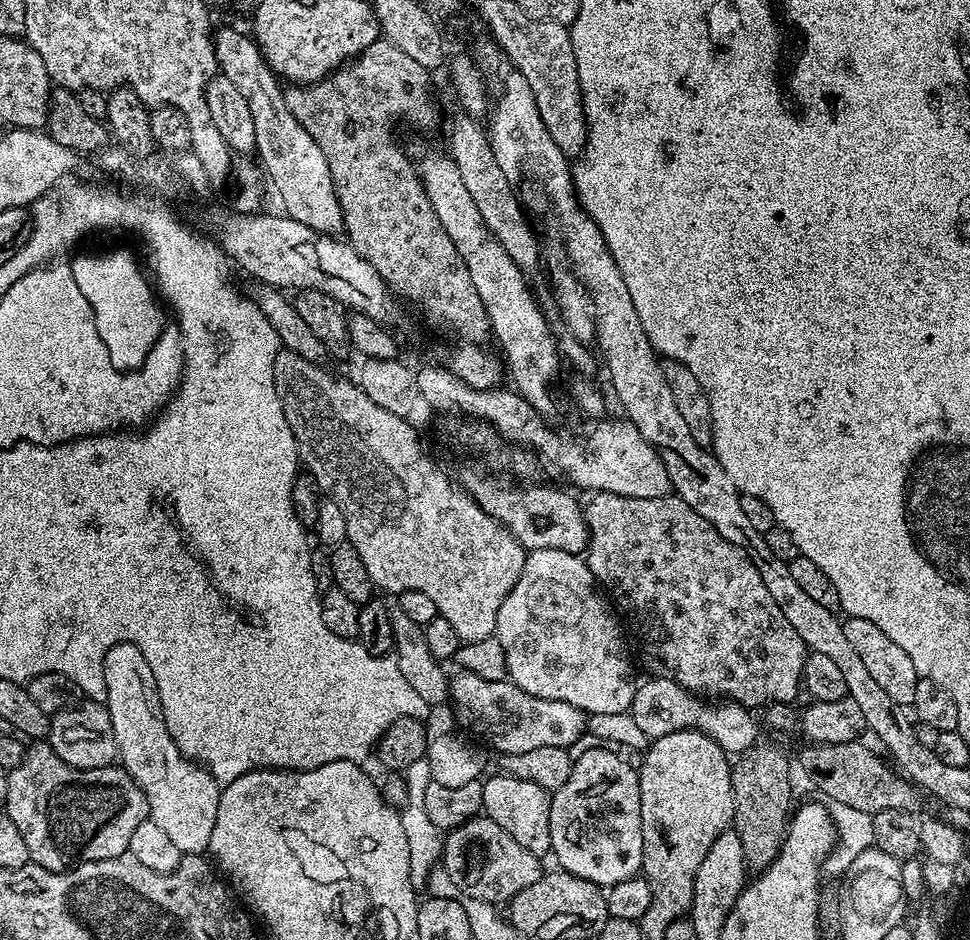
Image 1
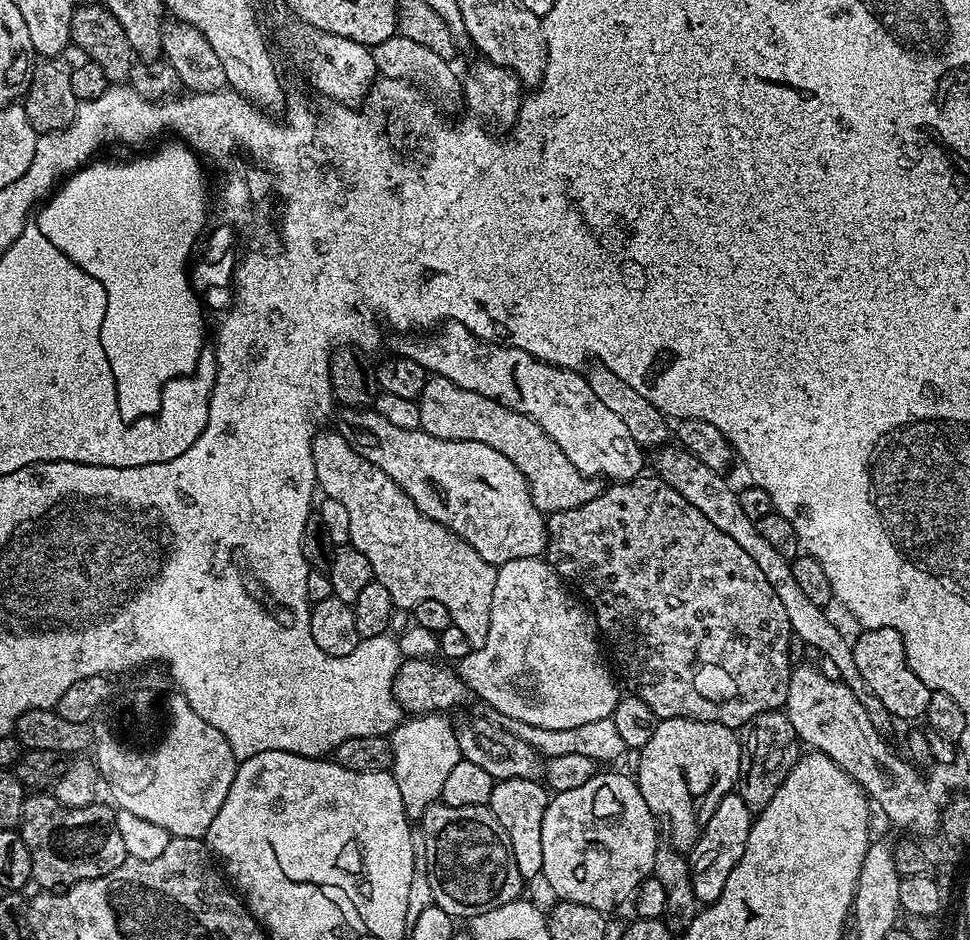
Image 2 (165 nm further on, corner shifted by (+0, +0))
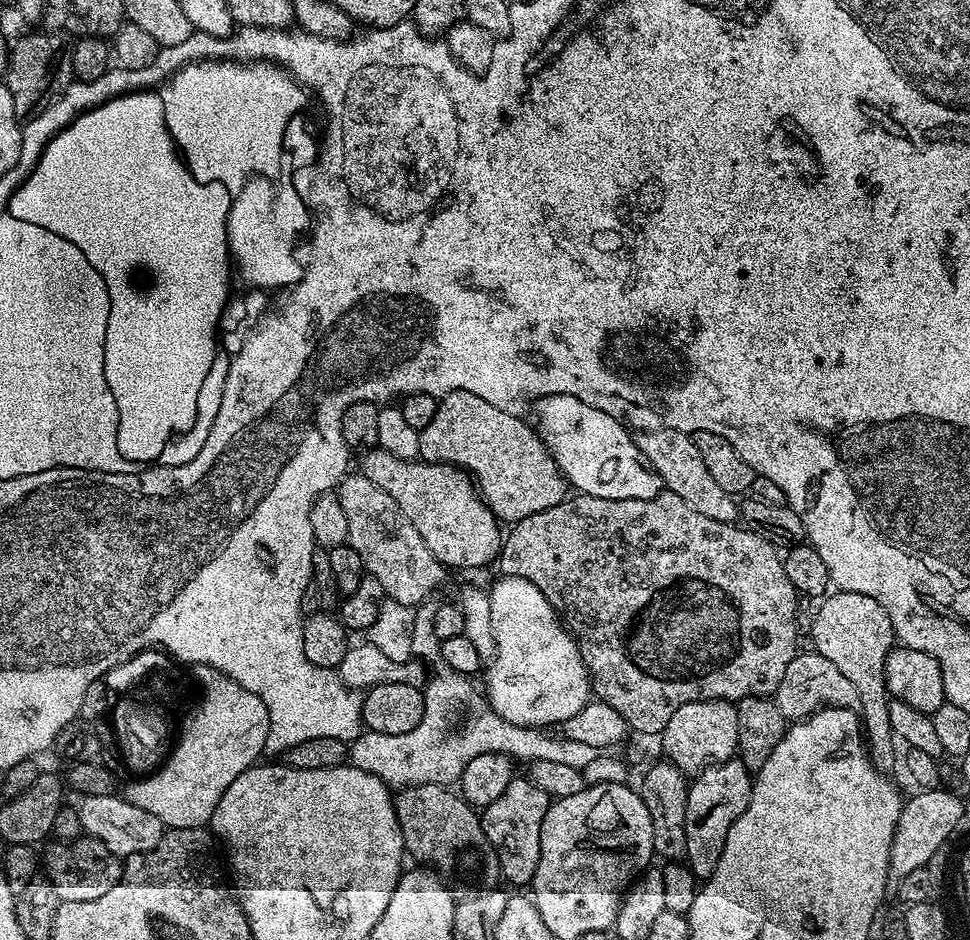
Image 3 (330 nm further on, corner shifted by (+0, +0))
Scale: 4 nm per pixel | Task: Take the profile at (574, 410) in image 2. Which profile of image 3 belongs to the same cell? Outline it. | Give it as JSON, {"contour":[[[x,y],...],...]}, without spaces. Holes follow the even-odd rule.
{"contour":[[[566,394],[541,396],[535,408],[534,427],[577,493],[594,498],[654,498],[662,490],[659,474],[636,445],[633,433],[610,414]]]}

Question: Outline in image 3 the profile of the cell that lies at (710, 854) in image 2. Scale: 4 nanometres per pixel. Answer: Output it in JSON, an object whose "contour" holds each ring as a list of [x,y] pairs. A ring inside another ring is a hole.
{"contour":[[[733,758],[703,768],[695,773],[689,783],[684,854],[688,869],[698,878],[714,874],[714,866],[718,866],[718,858],[722,858],[722,846],[726,846],[726,834],[730,834],[730,826],[740,817],[742,810],[750,806],[753,779],[748,767],[740,759]]]}

